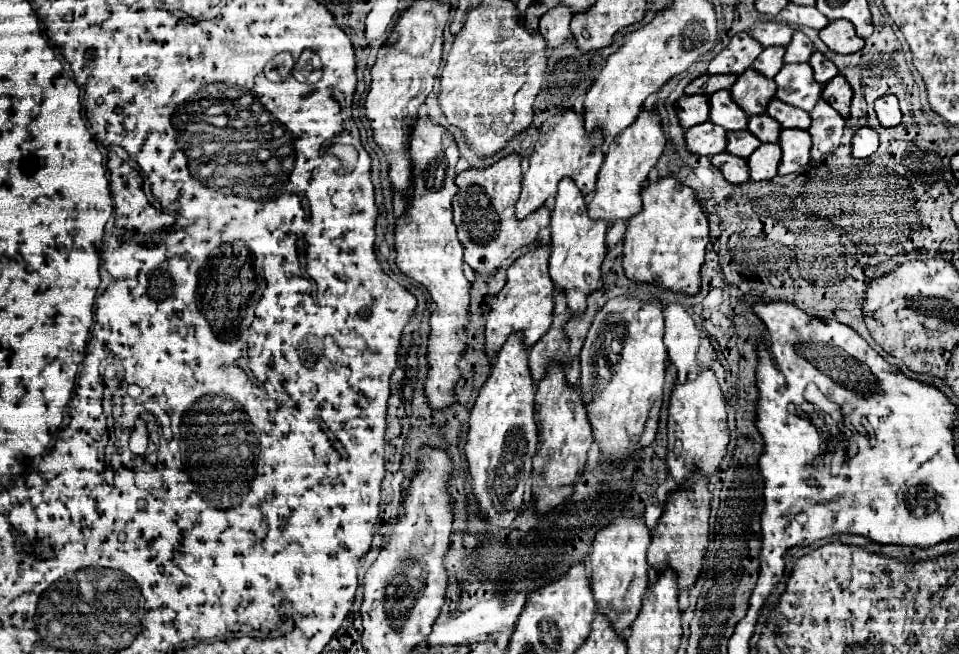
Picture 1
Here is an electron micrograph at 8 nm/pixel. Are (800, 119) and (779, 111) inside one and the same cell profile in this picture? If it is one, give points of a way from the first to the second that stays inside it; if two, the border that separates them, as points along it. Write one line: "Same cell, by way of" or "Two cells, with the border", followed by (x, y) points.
Same cell, by way of (793, 113)

